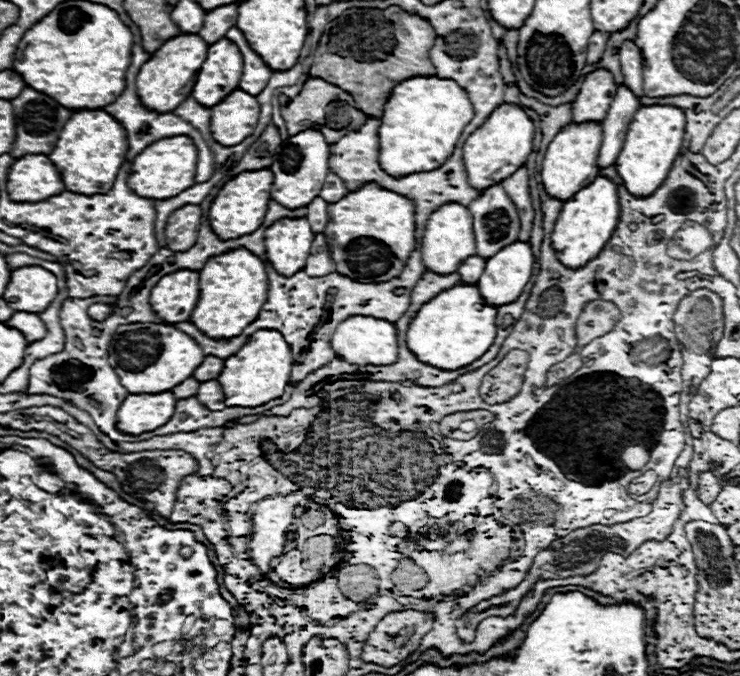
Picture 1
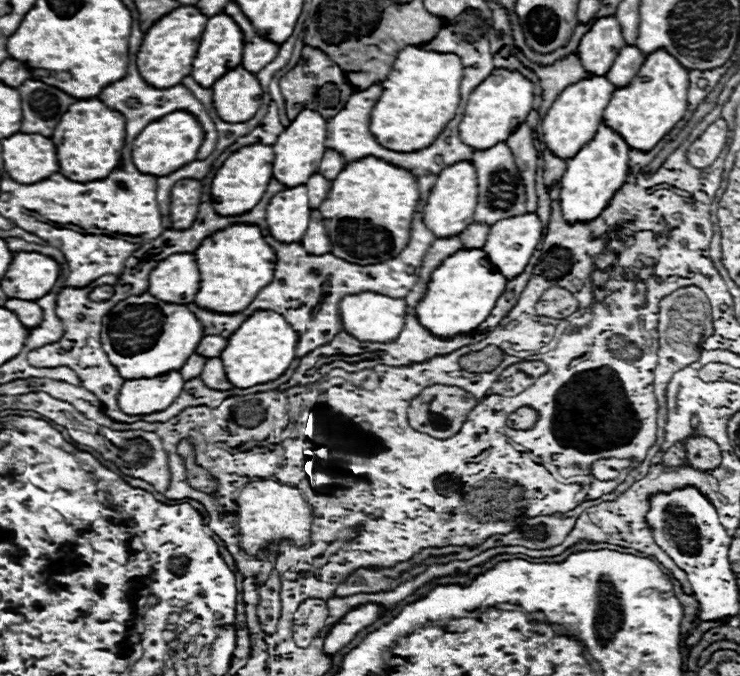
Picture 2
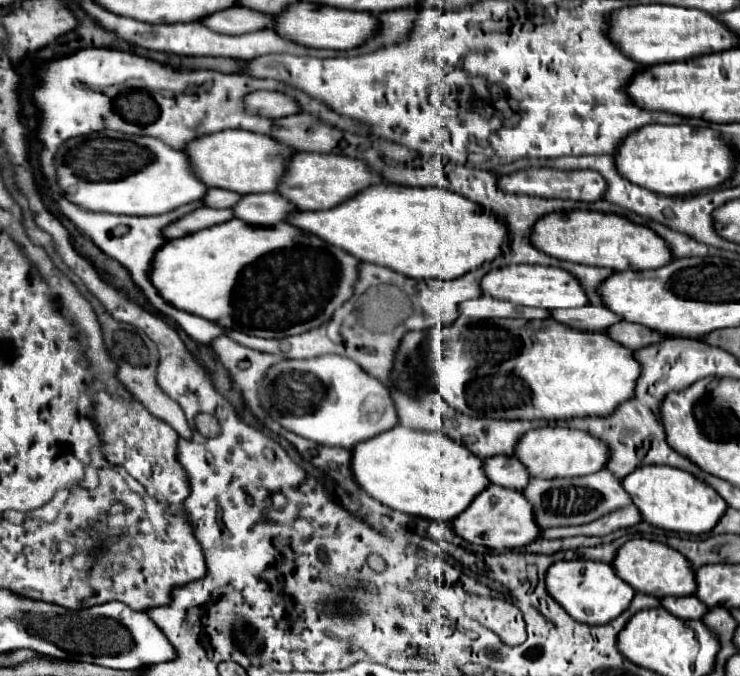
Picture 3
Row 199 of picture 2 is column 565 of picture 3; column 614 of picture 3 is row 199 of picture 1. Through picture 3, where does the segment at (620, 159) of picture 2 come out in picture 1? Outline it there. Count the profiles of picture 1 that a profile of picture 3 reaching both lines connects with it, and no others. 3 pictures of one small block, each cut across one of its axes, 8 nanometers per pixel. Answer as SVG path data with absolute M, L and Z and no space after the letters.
M598 176L590 186L580 190L574 200L568 200L562 206L562 212L552 232L552 248L556 250L558 260L568 268L580 268L586 266L590 260L594 260L610 240L612 232L616 230L618 214L620 204L616 186L608 178Z

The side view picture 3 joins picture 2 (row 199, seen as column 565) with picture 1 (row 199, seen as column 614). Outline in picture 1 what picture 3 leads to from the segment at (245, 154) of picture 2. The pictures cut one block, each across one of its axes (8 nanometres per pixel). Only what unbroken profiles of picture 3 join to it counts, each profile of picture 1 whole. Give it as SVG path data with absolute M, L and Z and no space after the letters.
M266 168L266 170L242 172L242 174L234 176L230 182L226 182L226 186L214 198L214 202L210 206L210 214L208 214L212 232L220 240L240 238L240 236L252 234L254 230L258 230L258 226L262 226L266 210L268 210L268 202L270 202L272 178L274 178L274 174Z

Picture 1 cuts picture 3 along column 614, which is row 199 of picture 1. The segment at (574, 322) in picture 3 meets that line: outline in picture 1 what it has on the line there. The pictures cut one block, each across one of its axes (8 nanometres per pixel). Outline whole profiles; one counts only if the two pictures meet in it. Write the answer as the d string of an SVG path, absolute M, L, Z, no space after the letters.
M318 196L314 202L310 202L310 206L308 206L308 216L306 216L306 218L308 218L308 222L310 222L314 234L324 232L324 228L326 228L326 224L328 224L328 204Z

